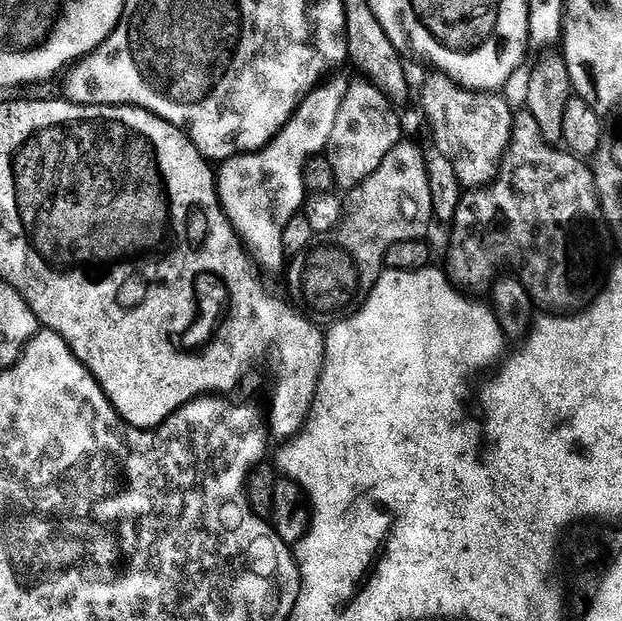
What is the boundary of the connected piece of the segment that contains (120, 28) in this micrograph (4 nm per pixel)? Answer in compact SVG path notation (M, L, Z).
M119 24L114 30L117 31L120 39L114 39L114 45L122 43L122 57L120 53L110 51L112 47L106 47L108 51L100 53L91 53L87 58L77 64L76 69L80 73L80 85L88 85L90 87L90 95L87 104L92 107L106 107L102 105L138 105L142 109L146 109L150 113L154 113L162 120L168 122L168 125L178 126L180 123L190 123L190 107L180 107L174 105L162 97L158 97L158 90L150 81L148 75L138 73L136 65L132 63L130 55L128 55L128 38L130 28L127 25Z

